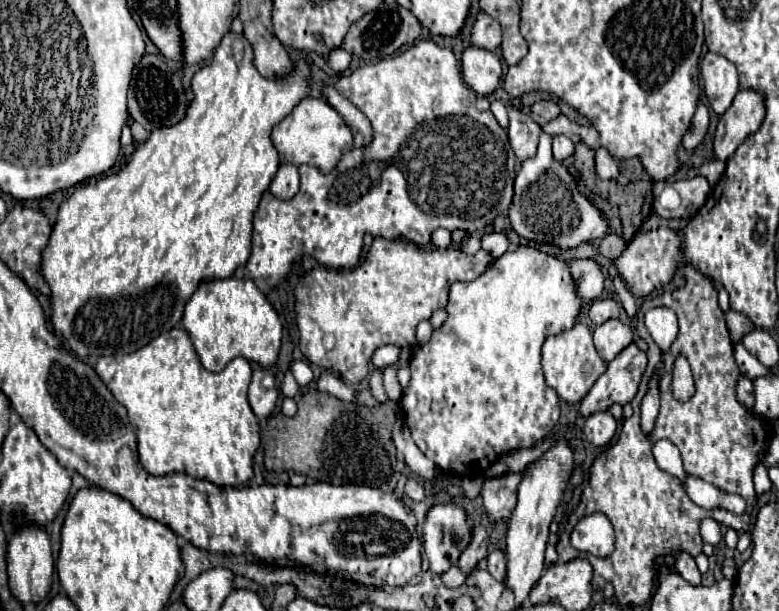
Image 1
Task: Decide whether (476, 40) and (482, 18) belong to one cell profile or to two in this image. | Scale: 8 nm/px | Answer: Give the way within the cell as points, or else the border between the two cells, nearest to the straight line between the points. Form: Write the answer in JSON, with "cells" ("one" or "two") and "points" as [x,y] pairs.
{"cells":"one","points":[[481,29]]}

